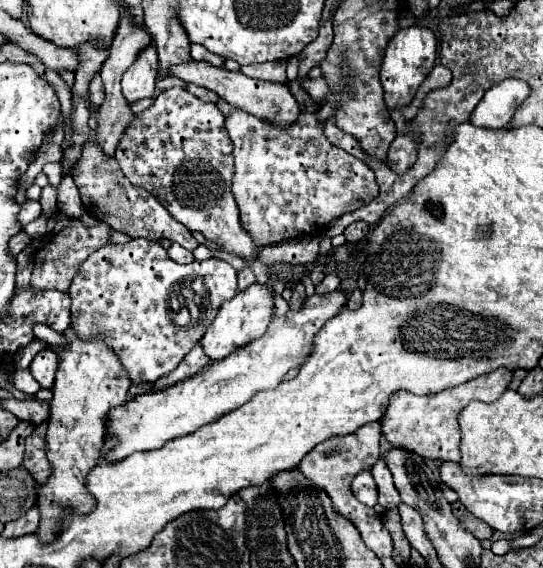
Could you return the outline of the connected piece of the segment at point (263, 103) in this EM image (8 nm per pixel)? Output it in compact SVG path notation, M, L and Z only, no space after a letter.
M189 59L183 65L169 67L169 75L179 77L179 79L183 79L187 83L207 87L207 89L215 91L221 99L225 99L229 105L245 109L251 115L259 115L261 119L275 121L279 125L289 125L299 115L299 105L297 105L295 97L291 95L291 91L289 91L289 87L285 83L271 83L271 81L251 79L251 77L239 73L239 71L227 71L223 67L215 67L215 65L207 63L207 61L195 61L195 59Z

